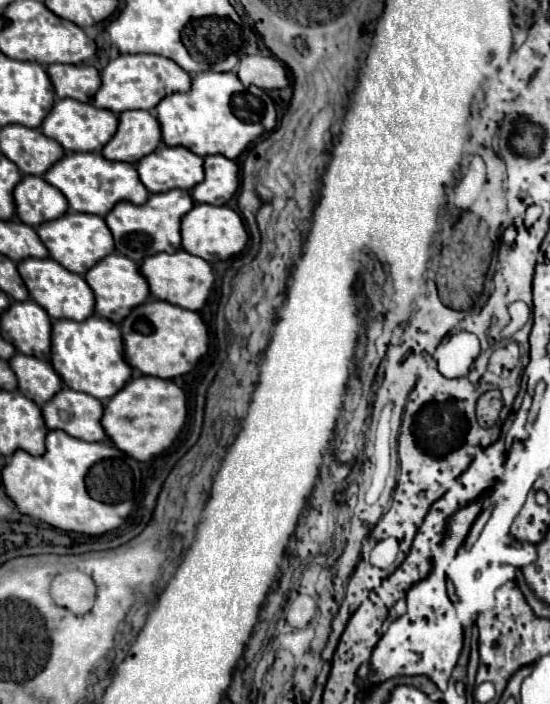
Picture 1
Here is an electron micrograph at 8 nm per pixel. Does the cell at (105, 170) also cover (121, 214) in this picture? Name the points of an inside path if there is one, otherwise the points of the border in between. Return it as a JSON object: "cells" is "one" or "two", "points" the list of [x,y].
{"cells":"two","points":[[104,218],[119,202],[129,201],[133,204],[144,204],[145,200],[148,200],[151,194]]}

